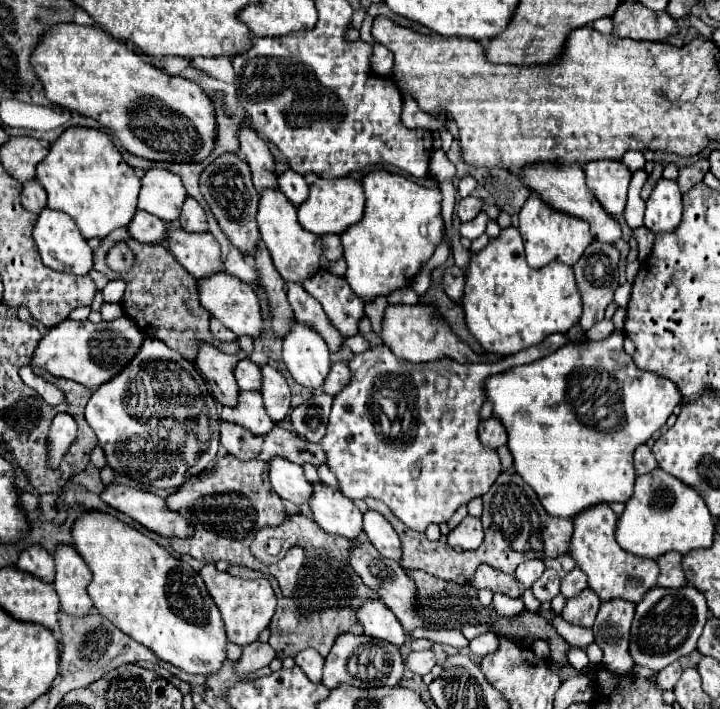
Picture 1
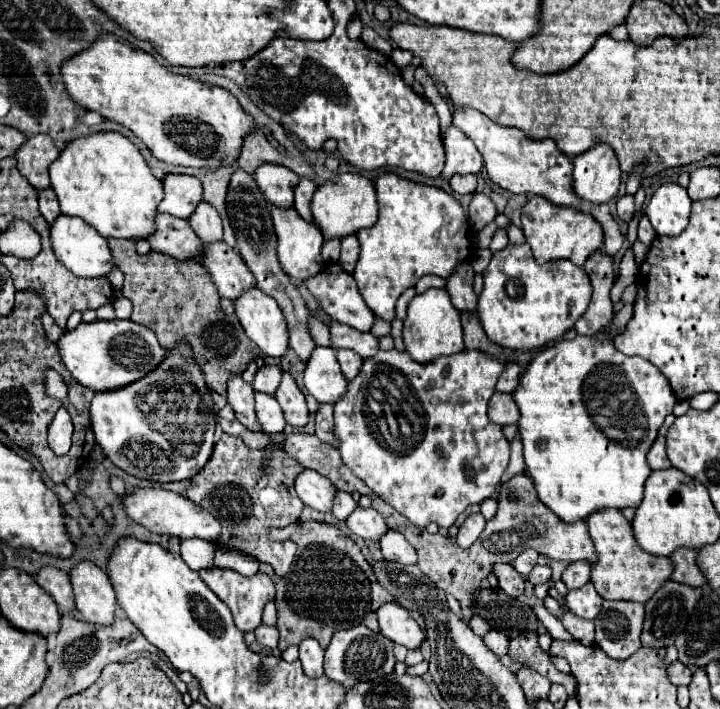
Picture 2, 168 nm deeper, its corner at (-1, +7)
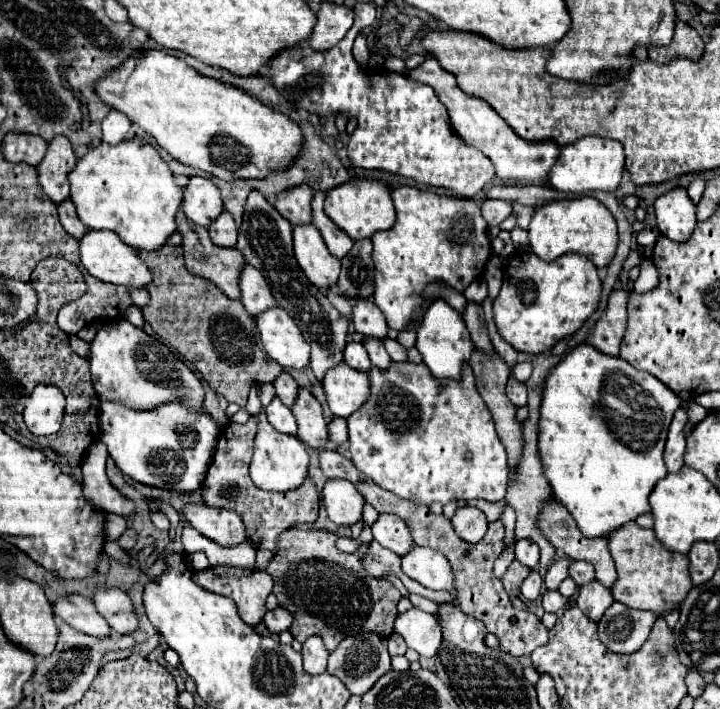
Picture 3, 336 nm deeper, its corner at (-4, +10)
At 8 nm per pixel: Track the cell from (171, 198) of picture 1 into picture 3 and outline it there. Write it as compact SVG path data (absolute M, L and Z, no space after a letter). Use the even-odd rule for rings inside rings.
M191 176L189 184L183 188L181 210L197 226L209 226L215 216L223 210L219 188L201 176Z

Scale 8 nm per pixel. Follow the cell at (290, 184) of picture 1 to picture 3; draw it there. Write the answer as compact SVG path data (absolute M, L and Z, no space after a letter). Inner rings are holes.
M313 192L313 222L319 228L319 232L325 238L325 244L329 248L329 252L341 260L353 246L353 240L339 228L335 228L335 224L329 220L329 216L325 216L323 212L323 194L321 192Z

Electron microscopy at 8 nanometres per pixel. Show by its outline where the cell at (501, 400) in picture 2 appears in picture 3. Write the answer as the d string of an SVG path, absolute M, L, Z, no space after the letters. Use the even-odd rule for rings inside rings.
M509 378L509 382L507 382L507 398L509 398L511 404L517 406L517 408L525 406L525 404L527 404L527 388L525 388L525 384Z

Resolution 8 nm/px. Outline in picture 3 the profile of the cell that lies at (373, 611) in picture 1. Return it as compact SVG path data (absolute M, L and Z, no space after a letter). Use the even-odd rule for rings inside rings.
M411 608L397 614L393 630L403 636L405 644L417 650L421 656L435 656L441 644L441 628L433 614L419 608Z

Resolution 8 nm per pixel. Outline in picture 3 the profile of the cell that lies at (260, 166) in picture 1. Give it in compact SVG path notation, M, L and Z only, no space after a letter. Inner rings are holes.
M297 184L297 188L287 188L275 196L275 208L291 224L309 224L311 196L313 196L313 190L309 184Z

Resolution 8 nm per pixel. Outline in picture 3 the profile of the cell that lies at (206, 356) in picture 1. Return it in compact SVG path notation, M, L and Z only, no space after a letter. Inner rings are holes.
M261 408L259 414L253 416L257 420L257 436L255 436L255 452L251 460L251 478L255 486L261 490L277 490L285 492L291 488L297 488L303 482L303 476L307 476L309 470L309 456L305 452L303 442L297 436L277 432L269 422L265 408Z

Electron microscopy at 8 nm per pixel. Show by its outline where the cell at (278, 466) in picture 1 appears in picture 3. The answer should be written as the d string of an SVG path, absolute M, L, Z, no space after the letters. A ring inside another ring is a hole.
M329 478L321 494L323 494L323 506L327 510L327 516L335 524L351 526L361 520L365 500L349 480Z

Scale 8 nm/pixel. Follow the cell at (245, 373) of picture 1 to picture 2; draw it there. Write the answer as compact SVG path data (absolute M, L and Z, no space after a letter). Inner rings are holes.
M264 365L262 369L258 369L254 377L254 383L252 383L254 391L276 395L276 387L280 385L280 375L282 375L282 369L278 365Z

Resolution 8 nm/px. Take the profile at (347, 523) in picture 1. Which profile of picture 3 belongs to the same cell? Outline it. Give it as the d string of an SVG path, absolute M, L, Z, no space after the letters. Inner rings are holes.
M379 514L379 518L371 524L371 532L373 540L393 550L397 556L403 556L403 552L407 552L407 548L413 544L409 528L395 514Z

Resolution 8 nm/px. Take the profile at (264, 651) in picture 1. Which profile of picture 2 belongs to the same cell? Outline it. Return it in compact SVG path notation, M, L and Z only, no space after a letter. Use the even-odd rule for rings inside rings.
M260 625L254 633L256 633L256 639L258 639L258 643L260 643L260 645L270 647L270 649L274 649L274 647L278 645L278 631L276 631L276 627Z

